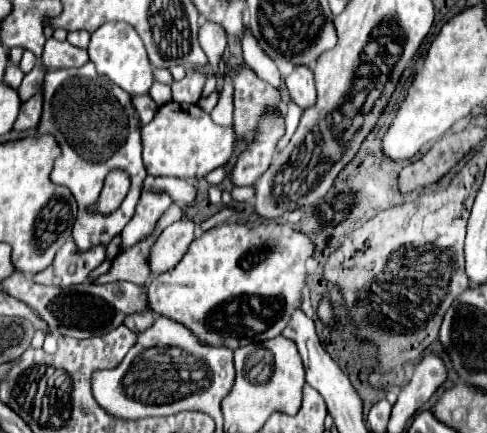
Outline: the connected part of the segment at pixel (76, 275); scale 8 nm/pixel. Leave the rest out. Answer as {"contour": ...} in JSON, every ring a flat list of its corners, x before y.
{"contour":[[67,240,57,252,53,264,43,272,35,274,33,280,45,286,71,286,87,280,89,272,105,260,105,246,79,252,73,240]]}

